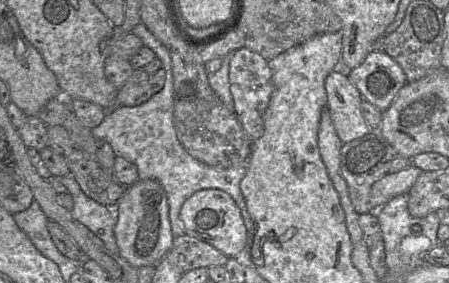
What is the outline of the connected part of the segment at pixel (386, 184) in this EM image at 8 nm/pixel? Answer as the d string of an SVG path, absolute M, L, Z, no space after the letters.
M411 164L399 172L387 173L376 181L372 185L370 194L373 212L376 212L392 198L407 194L422 172L424 171Z

